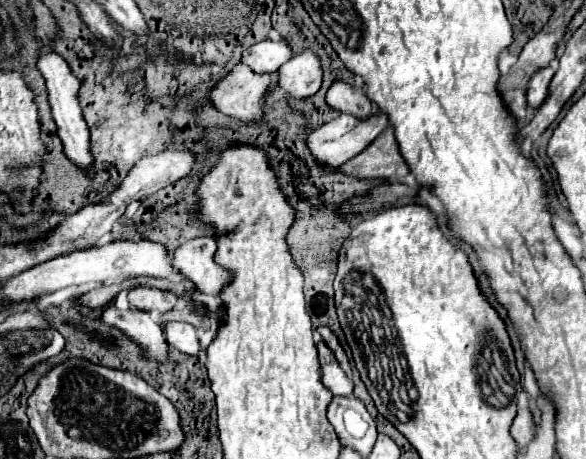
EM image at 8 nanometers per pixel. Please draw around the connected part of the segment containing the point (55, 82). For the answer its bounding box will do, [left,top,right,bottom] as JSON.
[36,43,96,179]

